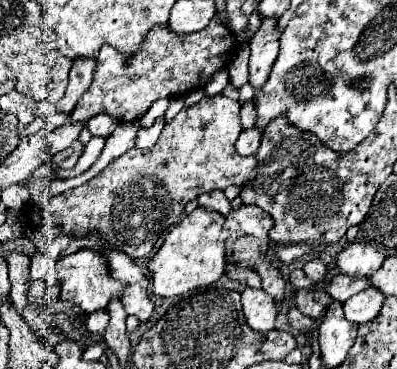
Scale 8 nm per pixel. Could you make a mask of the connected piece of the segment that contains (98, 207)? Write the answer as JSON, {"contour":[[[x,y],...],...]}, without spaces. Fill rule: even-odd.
{"contour":[[[223,94],[203,96],[197,104],[183,108],[169,124],[165,124],[153,148],[149,150],[131,148],[121,158],[113,160],[87,184],[67,190],[55,198],[43,198],[43,180],[31,178],[29,180],[31,202],[25,212],[29,226],[35,228],[37,222],[51,224],[51,226],[59,226],[65,234],[75,234],[75,236],[81,236],[85,234],[85,230],[91,228],[97,230],[101,238],[109,242],[111,248],[129,254],[133,260],[145,258],[157,246],[157,240],[179,224],[179,218],[189,200],[195,200],[201,192],[211,192],[217,188],[225,190],[227,186],[233,184],[243,186],[249,180],[253,168],[257,166],[257,160],[253,156],[241,156],[235,150],[235,140],[243,130],[239,110],[241,104],[237,100],[225,98]]]}

